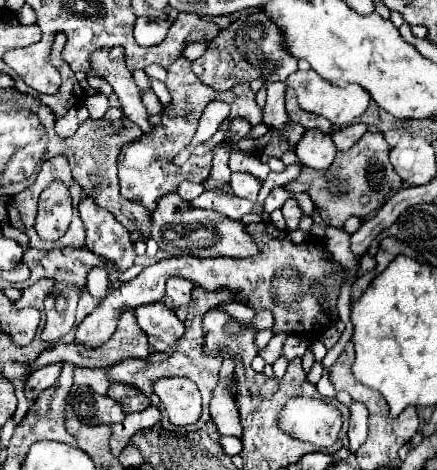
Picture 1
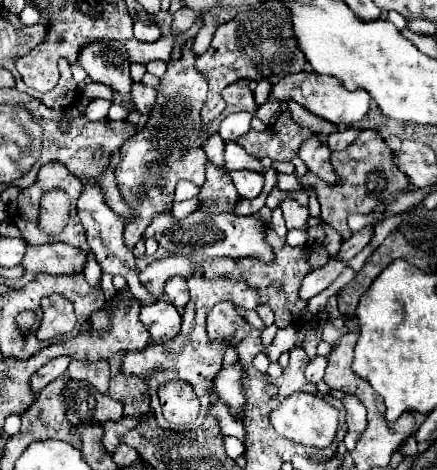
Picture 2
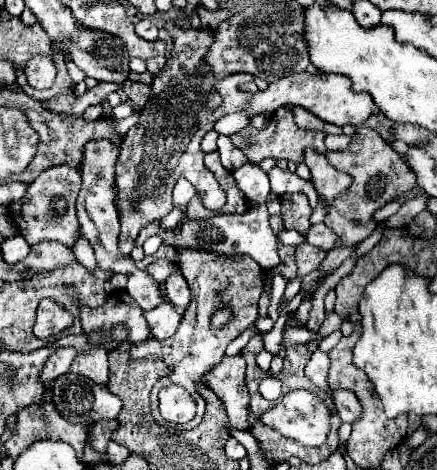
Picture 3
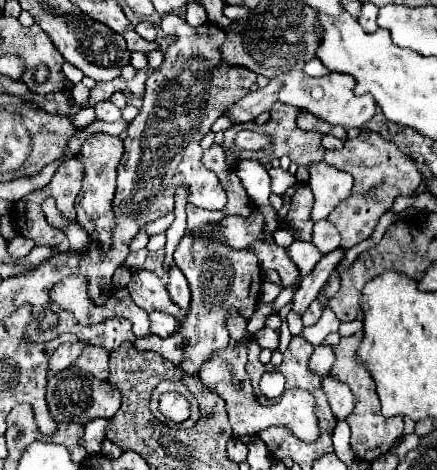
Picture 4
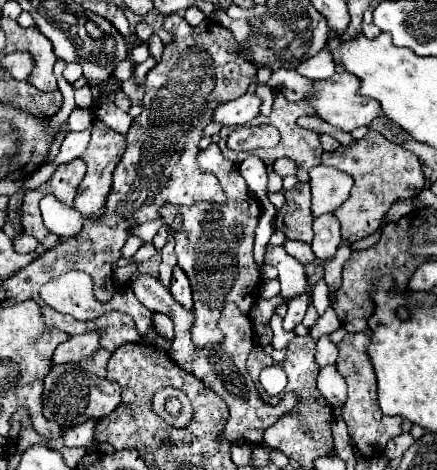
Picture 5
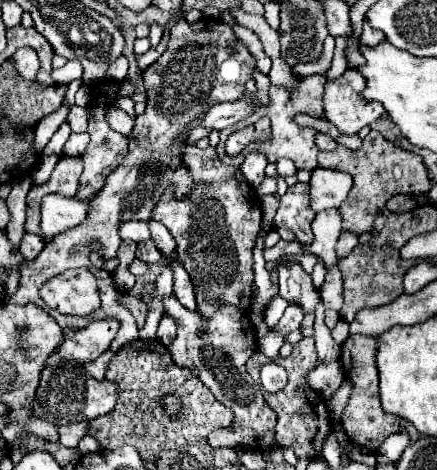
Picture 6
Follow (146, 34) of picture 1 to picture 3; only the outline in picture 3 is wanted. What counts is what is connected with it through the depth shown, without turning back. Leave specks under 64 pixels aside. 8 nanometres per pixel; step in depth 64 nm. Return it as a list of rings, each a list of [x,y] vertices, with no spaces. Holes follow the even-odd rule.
[[[146,18],[146,20],[140,20],[140,22],[136,24],[136,34],[138,34],[140,38],[144,38],[144,40],[150,40],[150,42],[158,40],[158,28],[156,28],[156,24],[152,24],[148,18]]]

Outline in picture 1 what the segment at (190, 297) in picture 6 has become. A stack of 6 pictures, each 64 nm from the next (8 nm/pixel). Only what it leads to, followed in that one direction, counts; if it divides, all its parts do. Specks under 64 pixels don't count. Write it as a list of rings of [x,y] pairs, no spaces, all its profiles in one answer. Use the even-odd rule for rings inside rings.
[[[170,278],[166,282],[166,300],[178,308],[178,306],[186,306],[190,302],[190,294],[192,294],[192,282],[184,280],[184,278]]]

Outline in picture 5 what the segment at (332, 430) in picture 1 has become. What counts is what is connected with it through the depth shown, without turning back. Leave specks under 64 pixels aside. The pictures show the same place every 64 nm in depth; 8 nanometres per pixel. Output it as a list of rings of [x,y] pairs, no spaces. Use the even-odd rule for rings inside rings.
[[[140,274],[140,292],[134,292],[136,296],[144,294],[144,300],[140,300],[148,310],[166,314],[174,320],[176,326],[176,336],[172,340],[172,348],[170,348],[170,358],[184,368],[186,372],[194,374],[196,378],[200,378],[212,392],[216,392],[230,410],[230,418],[228,424],[224,428],[224,432],[218,436],[220,442],[250,442],[250,444],[262,444],[264,442],[264,432],[266,428],[270,428],[286,410],[292,408],[294,404],[294,396],[286,394],[284,400],[278,406],[270,406],[266,404],[256,386],[254,380],[248,376],[246,370],[246,358],[254,348],[254,326],[250,322],[248,316],[244,316],[236,304],[226,304],[226,308],[222,310],[222,316],[218,320],[218,328],[224,332],[226,336],[226,346],[224,348],[216,348],[216,350],[208,350],[208,348],[196,348],[196,344],[190,338],[190,328],[194,326],[194,314],[192,310],[182,308],[174,296],[160,284],[158,278],[150,276],[150,274]]]

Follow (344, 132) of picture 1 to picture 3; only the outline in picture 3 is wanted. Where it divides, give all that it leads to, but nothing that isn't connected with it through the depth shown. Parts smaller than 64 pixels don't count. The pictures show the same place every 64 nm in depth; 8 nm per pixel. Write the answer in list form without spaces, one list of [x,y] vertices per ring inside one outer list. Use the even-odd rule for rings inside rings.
[[[340,134],[340,136],[326,136],[326,146],[328,150],[344,150],[350,144],[350,136]]]

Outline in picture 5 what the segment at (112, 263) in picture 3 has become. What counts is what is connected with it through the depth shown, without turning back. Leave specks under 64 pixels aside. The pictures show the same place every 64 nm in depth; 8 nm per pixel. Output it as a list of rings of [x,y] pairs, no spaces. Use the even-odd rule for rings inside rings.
[[[100,118],[94,120],[94,130],[92,130],[92,140],[82,156],[82,160],[86,162],[86,176],[78,188],[78,194],[74,198],[74,206],[84,212],[84,218],[90,218],[90,216],[96,216],[100,214],[100,210],[104,208],[104,200],[110,192],[110,182],[112,182],[112,162],[116,162],[122,152],[126,150],[126,138],[122,134],[116,134],[114,130],[110,130],[108,126],[104,126],[104,122]]]

